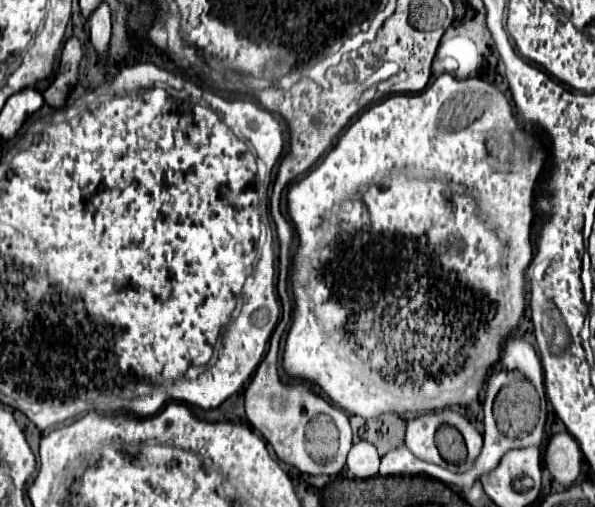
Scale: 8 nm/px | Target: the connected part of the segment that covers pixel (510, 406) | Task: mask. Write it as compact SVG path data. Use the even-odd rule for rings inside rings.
M511 335L505 343L503 355L493 367L493 373L489 375L487 381L487 399L485 399L485 441L483 441L483 451L477 457L475 465L471 471L465 473L451 473L439 465L425 463L417 459L405 445L399 449L389 451L381 459L381 475L383 477L415 477L415 475L425 475L429 479L443 481L445 485L455 485L459 489L469 489L475 481L479 481L481 475L491 473L497 467L497 461L509 451L509 449L521 449L529 445L541 445L543 443L543 433L545 433L545 415L543 415L543 369L541 361L533 349L531 343L523 341L517 335Z

